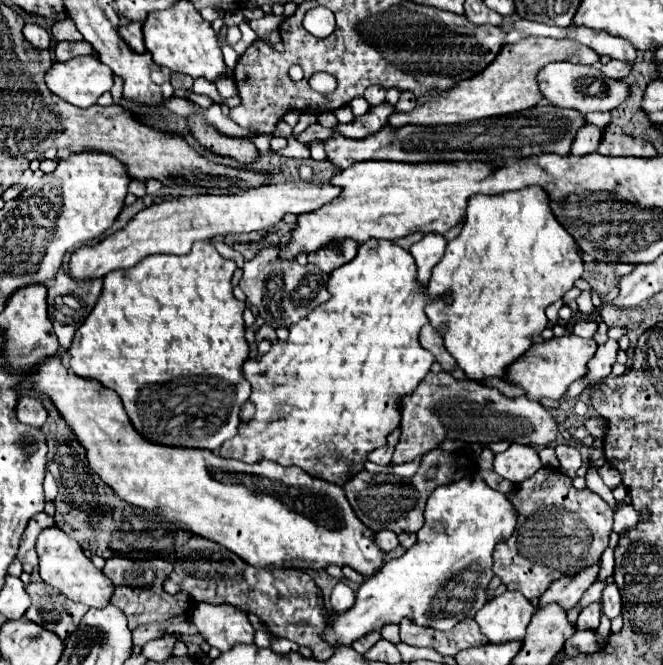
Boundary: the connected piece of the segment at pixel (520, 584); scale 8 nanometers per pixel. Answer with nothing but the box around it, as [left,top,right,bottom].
[493,468,613,600]

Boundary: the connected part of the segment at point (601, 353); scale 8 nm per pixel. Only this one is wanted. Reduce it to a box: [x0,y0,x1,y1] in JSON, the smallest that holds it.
[585,340,619,380]

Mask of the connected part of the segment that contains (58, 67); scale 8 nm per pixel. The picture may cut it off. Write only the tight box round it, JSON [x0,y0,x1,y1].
[45,56,113,108]

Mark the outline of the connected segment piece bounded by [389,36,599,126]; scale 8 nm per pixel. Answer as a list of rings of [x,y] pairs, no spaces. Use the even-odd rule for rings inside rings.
[[[523,38],[513,44],[505,44],[501,54],[489,64],[481,74],[463,80],[457,88],[443,92],[439,96],[427,96],[427,104],[417,104],[411,112],[391,114],[389,124],[391,126],[403,126],[403,124],[455,124],[455,122],[471,122],[491,116],[503,116],[519,110],[533,108],[543,96],[539,94],[539,86],[535,84],[535,76],[541,68],[545,68],[551,62],[573,62],[573,64],[595,64],[599,62],[599,56],[575,42],[575,40],[555,40],[555,38]]]

